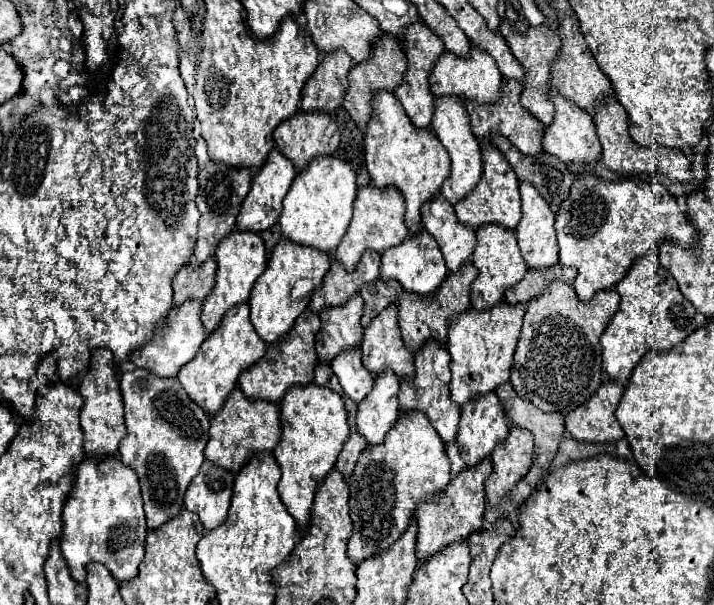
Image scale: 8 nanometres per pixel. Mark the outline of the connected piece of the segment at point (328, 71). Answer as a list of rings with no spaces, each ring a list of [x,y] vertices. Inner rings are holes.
[[[342,49],[326,53],[302,89],[300,107],[304,111],[336,113],[346,95],[346,75],[350,67],[352,59]]]

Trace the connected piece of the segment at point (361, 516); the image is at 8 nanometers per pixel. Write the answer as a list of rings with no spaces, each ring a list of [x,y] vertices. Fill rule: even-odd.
[[[420,411],[400,415],[382,443],[364,447],[348,477],[350,517],[354,523],[354,533],[348,541],[350,559],[358,565],[362,559],[388,549],[410,525],[416,505],[440,493],[450,479],[450,459],[430,419]]]

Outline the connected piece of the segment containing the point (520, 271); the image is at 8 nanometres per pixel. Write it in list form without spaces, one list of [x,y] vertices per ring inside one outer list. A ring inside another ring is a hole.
[[[488,223],[482,225],[480,229],[476,229],[476,249],[472,255],[472,263],[478,267],[478,277],[472,283],[472,293],[470,293],[470,303],[474,309],[482,311],[482,309],[490,309],[492,305],[496,305],[504,291],[512,285],[516,285],[518,279],[524,277],[524,273],[528,271],[526,261],[520,255],[518,243],[516,243],[516,233],[512,229],[506,229],[498,223]]]

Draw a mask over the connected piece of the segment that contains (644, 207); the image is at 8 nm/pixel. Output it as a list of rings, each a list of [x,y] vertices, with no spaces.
[[[590,169],[578,171],[574,175],[570,195],[560,203],[556,215],[556,233],[560,247],[560,265],[574,265],[578,269],[574,289],[580,299],[590,299],[590,295],[594,295],[596,291],[614,287],[628,273],[634,259],[644,255],[658,241],[674,241],[682,247],[688,247],[696,241],[696,227],[688,221],[688,215],[680,207],[676,197],[660,181],[642,181],[638,177],[630,177],[614,183],[596,177]]]

